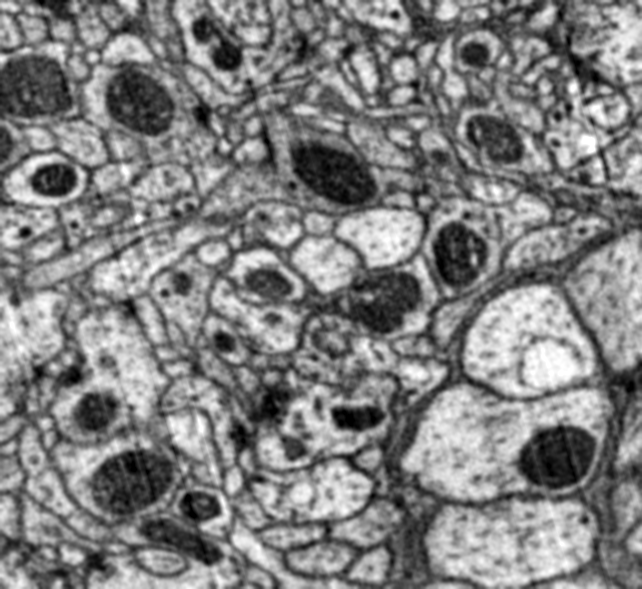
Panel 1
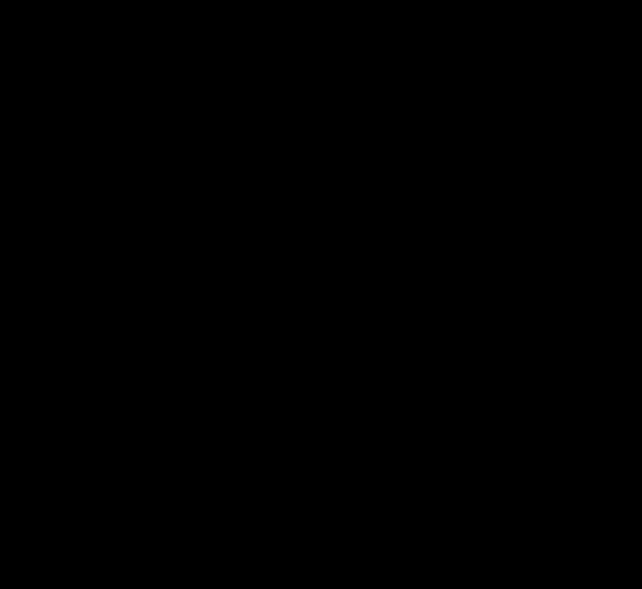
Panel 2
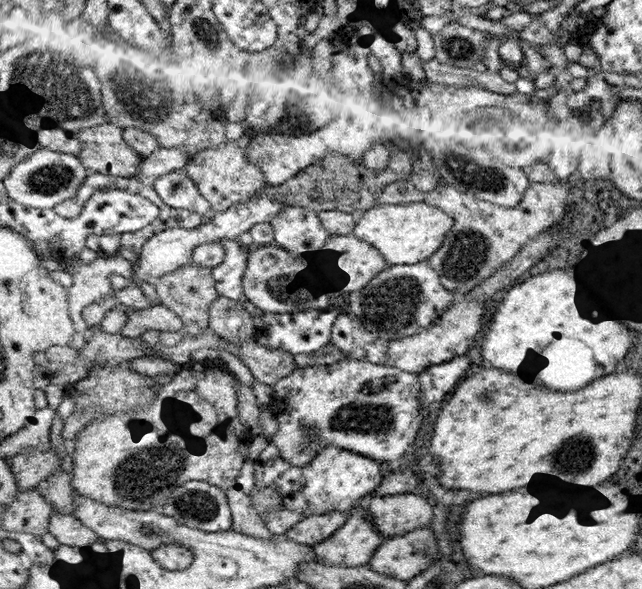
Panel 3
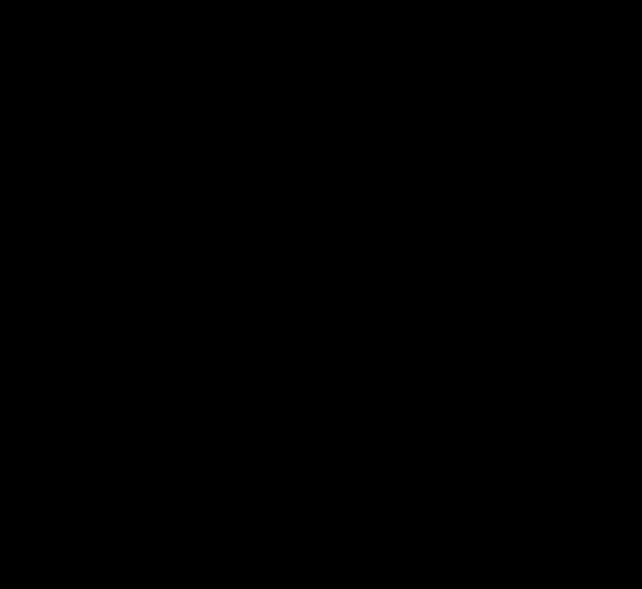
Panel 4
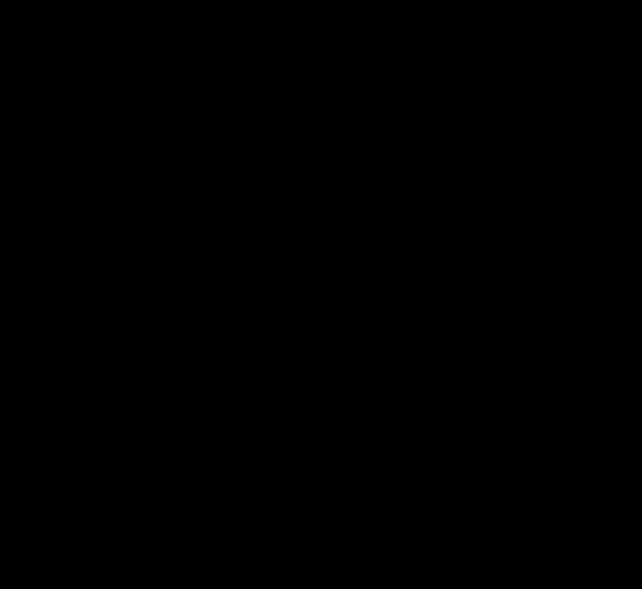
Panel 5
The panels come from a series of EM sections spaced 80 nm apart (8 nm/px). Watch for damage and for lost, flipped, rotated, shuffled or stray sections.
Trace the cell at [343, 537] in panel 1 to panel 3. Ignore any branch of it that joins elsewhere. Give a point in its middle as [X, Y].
[395, 514]

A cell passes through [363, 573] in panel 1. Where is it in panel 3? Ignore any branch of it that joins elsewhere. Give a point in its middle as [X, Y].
[403, 557]

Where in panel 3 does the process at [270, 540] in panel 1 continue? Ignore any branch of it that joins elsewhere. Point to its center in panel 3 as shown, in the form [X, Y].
[313, 530]

